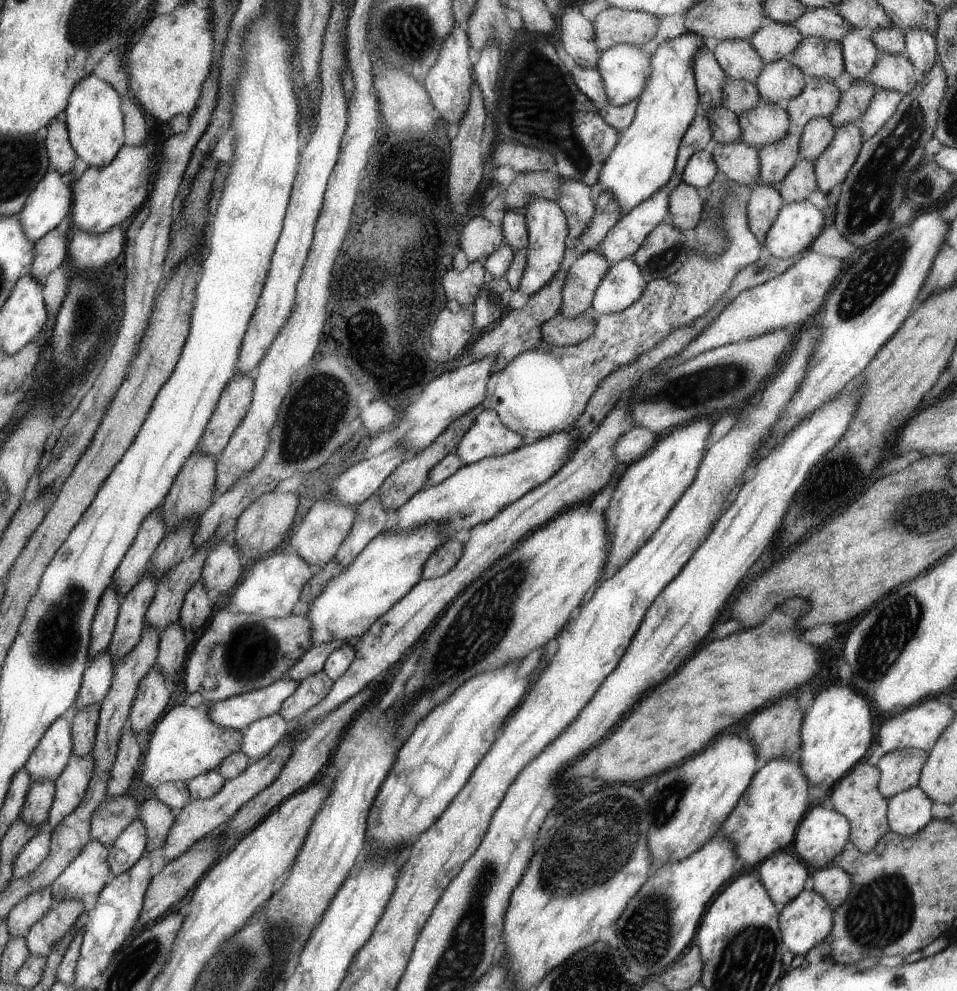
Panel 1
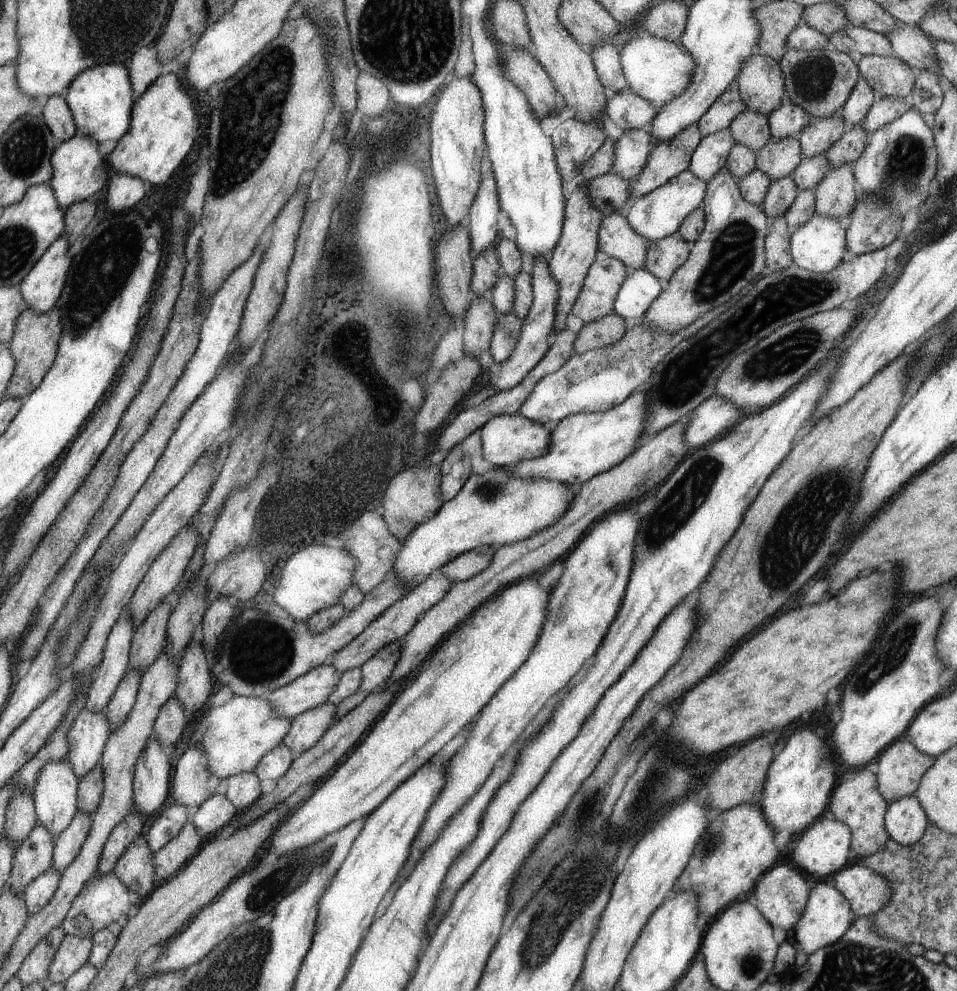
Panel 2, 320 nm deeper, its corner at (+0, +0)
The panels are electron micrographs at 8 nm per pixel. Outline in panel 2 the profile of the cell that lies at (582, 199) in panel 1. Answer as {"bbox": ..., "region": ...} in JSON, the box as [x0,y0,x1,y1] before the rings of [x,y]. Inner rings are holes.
{"bbox":[599,213,649,270],"region":[[[612,213],[603,218],[599,228],[599,250],[623,261],[629,270],[644,268],[649,244],[648,239],[630,226],[624,213]]]}

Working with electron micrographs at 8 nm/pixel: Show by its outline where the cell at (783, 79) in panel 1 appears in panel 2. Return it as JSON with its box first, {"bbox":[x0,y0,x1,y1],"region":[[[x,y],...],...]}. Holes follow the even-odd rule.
{"bbox":[767,100,812,141],"region":[[[784,100],[784,104],[767,117],[770,121],[771,135],[777,141],[781,141],[788,137],[798,138],[799,132],[811,122],[812,114],[808,114],[800,105]]]}

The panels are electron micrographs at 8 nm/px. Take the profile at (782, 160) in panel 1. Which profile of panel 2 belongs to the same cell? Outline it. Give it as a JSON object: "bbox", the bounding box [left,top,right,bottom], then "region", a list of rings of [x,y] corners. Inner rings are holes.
{"bbox":[763,177,799,219],"region":[[[792,177],[774,181],[763,200],[763,211],[773,219],[782,217],[796,200],[799,191],[799,187]]]}

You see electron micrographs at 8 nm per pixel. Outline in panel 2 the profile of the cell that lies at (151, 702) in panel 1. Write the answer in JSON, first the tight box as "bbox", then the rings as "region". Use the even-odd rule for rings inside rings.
{"bbox":[134,736,172,818],"region":[[[153,736],[148,741],[135,766],[134,810],[143,818],[158,812],[164,806],[170,792],[168,784],[172,778],[172,768],[162,746],[155,738],[156,736]]]}

